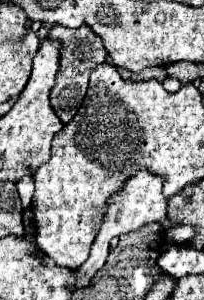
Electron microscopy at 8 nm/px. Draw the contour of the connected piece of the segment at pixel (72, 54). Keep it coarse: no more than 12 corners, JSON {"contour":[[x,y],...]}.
{"contour":[[86,25],[48,29],[62,43],[50,103],[66,125],[82,105],[92,69],[108,59]]}

